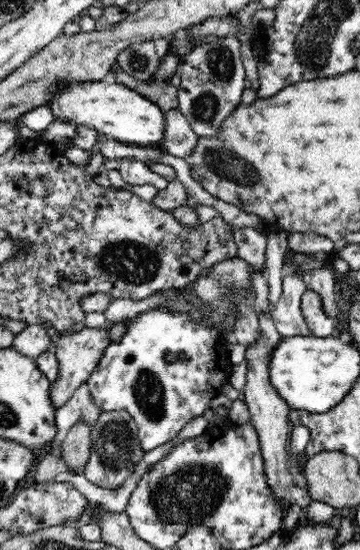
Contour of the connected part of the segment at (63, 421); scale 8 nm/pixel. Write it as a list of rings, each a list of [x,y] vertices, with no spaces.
[[[88,384],[80,386],[70,400],[59,408],[56,412],[56,427],[58,428],[58,435],[52,442],[52,450],[57,452],[60,450],[60,444],[64,440],[64,436],[79,423],[88,423],[92,426],[100,418],[102,410],[94,404],[91,398]]]

